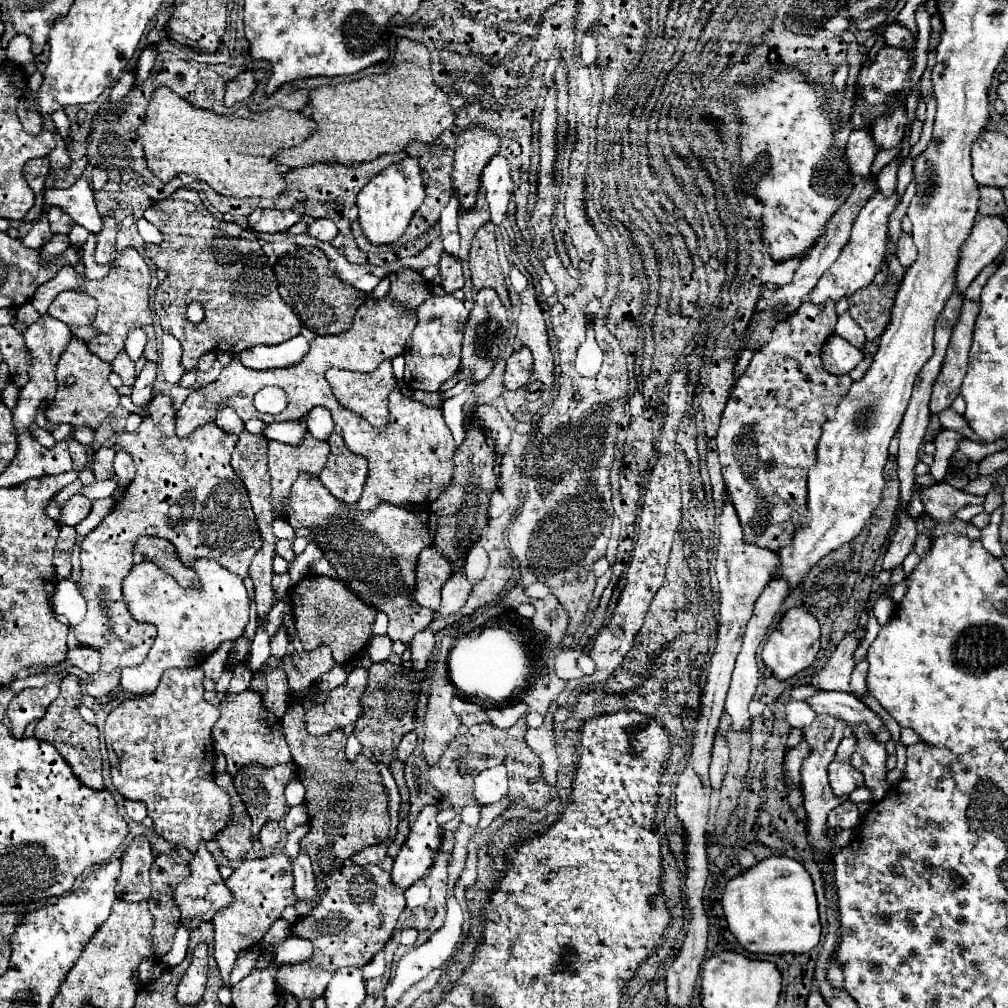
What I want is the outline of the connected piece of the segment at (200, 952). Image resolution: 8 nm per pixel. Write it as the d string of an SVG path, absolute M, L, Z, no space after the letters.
M199 943L199 947L195 947L193 951L191 965L177 985L177 1001L183 1007L195 1007L201 1001L208 978L208 959L209 945Z

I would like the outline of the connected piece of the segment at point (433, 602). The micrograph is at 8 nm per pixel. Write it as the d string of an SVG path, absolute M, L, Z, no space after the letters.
M433 547L425 549L419 555L417 569L415 569L415 591L413 591L413 599L421 607L437 611L439 603L441 603L439 591L441 591L443 583L447 583L449 577L451 577L449 563Z

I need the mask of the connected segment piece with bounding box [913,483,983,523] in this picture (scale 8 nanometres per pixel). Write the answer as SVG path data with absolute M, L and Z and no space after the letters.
M915 483L913 489L915 489L915 493L919 493L919 497L925 505L925 515L929 515L937 523L949 523L951 519L955 519L955 513L965 505L983 503L983 497L969 495L947 483L935 483L931 487Z

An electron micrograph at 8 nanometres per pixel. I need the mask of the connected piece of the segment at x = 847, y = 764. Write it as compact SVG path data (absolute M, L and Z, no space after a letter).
M853 735L843 737L841 745L837 747L835 759L829 765L829 783L835 795L847 795L855 789L863 787L863 775L851 767L851 755L855 753L857 739Z

